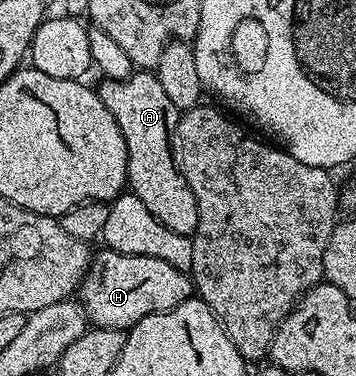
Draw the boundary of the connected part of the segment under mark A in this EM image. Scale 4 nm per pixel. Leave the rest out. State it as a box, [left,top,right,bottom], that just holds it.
[96,71,199,237]

